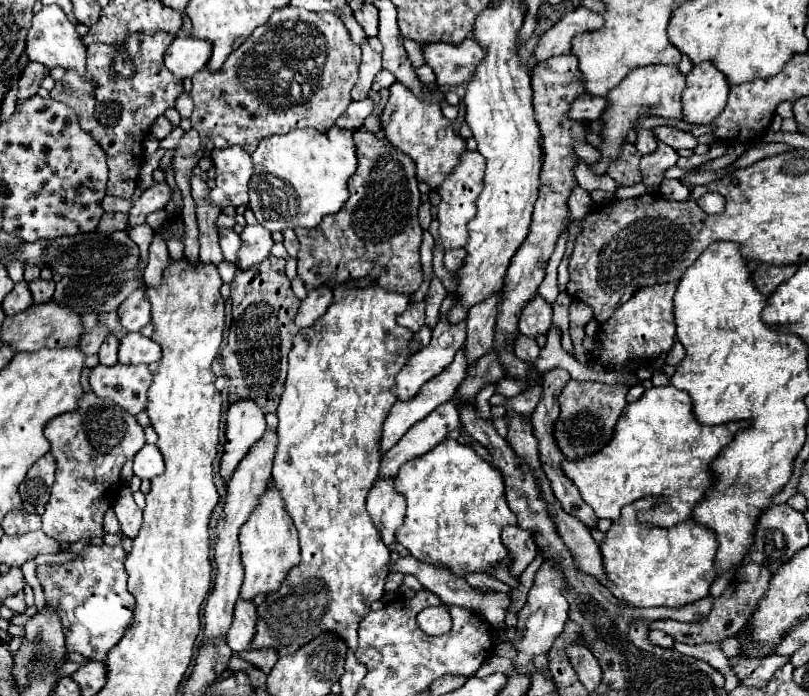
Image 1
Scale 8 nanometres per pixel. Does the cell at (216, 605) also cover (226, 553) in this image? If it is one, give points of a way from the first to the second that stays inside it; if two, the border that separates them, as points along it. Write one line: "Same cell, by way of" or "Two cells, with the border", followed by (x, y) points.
Same cell, by way of (222, 579)

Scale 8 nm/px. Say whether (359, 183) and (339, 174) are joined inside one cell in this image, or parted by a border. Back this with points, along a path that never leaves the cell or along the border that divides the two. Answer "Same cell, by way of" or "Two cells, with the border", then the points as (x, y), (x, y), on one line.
Two cells, with the border (294, 230), (297, 228), (311, 229), (317, 227), (326, 215), (338, 213), (348, 200), (349, 191), (347, 184), (358, 168), (353, 131)

